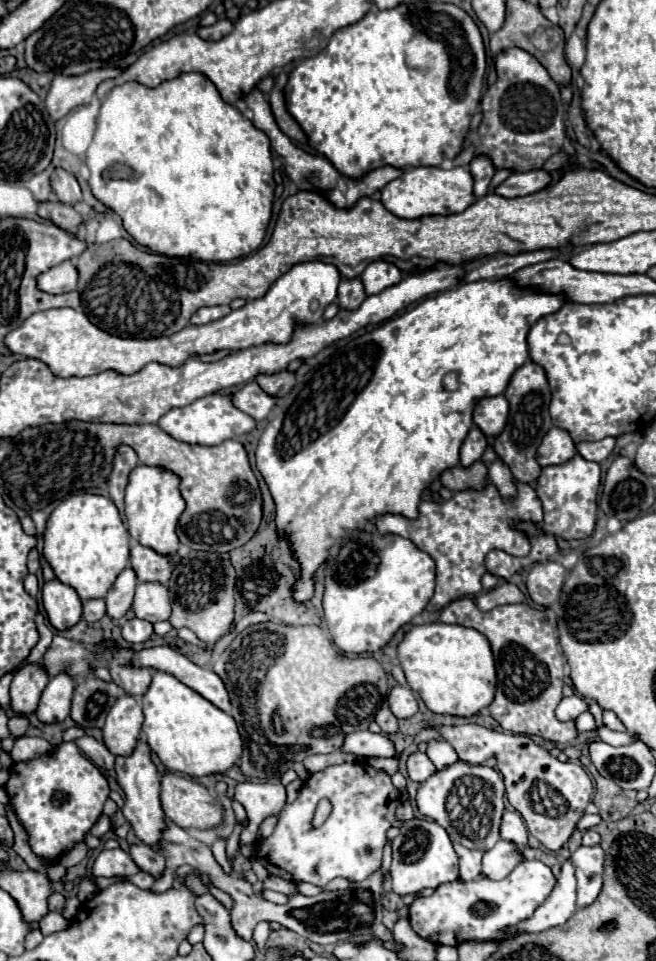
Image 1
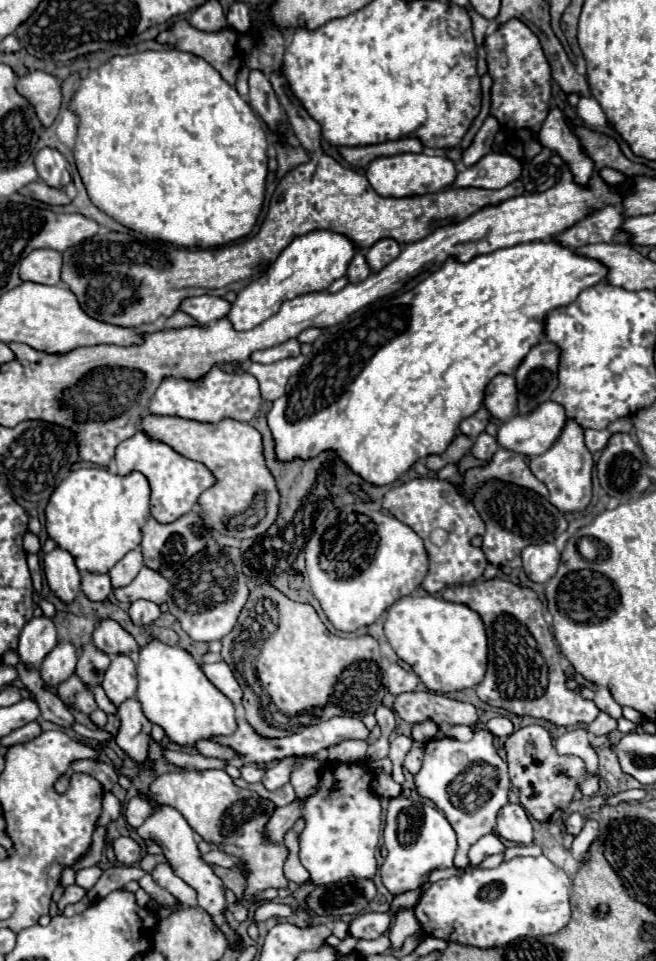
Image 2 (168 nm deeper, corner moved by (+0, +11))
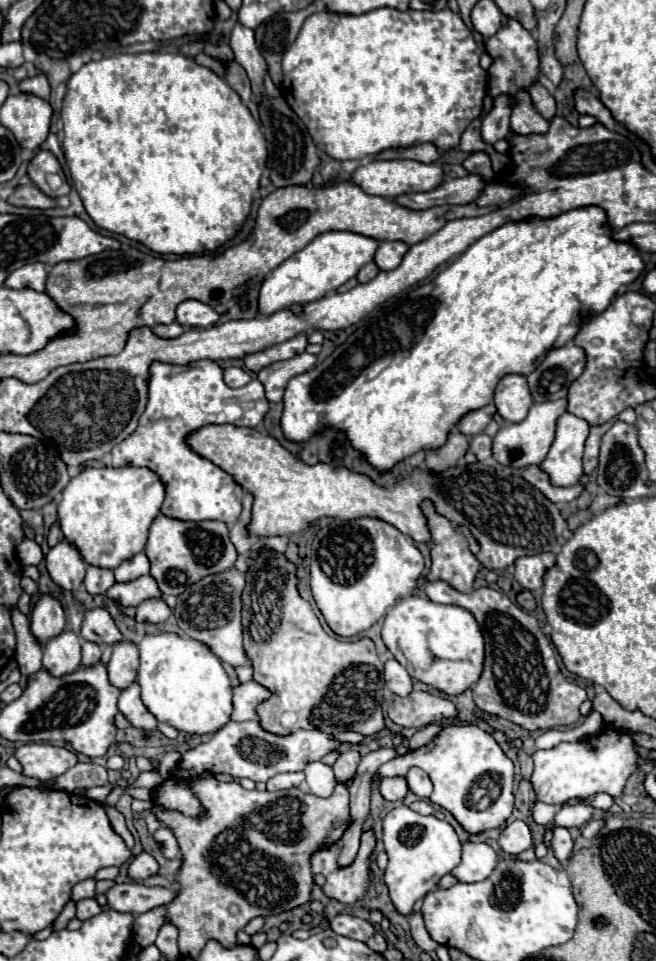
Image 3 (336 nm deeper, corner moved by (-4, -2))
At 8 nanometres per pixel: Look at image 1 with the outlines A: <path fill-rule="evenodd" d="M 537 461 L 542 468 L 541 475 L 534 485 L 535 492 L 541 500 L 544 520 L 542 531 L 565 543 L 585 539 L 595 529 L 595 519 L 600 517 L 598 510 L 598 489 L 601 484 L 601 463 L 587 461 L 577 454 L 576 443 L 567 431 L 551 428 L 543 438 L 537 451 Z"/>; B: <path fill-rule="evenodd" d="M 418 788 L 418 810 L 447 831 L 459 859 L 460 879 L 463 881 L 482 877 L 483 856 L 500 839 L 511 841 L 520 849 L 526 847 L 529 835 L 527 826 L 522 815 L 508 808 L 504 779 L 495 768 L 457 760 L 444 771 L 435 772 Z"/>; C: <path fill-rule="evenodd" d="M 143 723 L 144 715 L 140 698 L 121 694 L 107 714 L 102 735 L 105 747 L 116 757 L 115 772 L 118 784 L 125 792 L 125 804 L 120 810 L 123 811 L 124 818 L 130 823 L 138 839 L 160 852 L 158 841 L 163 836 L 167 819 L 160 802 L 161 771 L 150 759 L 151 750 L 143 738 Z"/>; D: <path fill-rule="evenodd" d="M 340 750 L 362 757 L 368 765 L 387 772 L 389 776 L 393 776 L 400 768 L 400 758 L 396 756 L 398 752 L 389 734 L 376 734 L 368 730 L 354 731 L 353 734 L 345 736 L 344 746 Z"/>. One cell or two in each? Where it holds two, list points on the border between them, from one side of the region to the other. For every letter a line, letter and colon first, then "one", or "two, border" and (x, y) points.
A: two, border (577, 454), (565, 462), (549, 464), (542, 468)
B: two, border (507, 807), (501, 816), (499, 826), (500, 838)
C: two, border (142, 736), (129, 756), (116, 757)
D: two, border (395, 756), (370, 756), (364, 759)

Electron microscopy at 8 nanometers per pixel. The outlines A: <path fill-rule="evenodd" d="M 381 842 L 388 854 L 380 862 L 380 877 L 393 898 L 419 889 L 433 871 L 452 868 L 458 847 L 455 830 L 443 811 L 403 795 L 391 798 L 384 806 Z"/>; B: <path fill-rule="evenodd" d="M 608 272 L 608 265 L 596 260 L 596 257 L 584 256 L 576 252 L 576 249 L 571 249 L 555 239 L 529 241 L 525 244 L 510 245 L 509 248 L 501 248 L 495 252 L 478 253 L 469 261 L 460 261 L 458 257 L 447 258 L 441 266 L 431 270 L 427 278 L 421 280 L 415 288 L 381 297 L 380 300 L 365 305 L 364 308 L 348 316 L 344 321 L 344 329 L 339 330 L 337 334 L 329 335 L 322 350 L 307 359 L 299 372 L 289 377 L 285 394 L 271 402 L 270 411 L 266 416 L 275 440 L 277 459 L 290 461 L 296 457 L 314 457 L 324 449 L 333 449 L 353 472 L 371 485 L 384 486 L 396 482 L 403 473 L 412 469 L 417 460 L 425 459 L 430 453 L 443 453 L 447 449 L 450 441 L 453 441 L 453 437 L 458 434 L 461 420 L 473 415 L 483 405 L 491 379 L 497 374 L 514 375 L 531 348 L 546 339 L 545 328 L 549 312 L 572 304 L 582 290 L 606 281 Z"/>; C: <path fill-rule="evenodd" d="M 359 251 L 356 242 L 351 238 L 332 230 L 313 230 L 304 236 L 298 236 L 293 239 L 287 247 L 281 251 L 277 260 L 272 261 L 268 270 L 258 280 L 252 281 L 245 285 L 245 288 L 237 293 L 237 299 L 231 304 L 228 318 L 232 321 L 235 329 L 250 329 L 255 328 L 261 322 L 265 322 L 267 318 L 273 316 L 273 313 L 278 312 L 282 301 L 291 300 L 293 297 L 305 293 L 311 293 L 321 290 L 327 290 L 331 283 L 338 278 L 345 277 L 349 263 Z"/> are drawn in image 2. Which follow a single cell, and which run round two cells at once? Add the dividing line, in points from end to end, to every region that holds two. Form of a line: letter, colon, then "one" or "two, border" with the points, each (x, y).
A: one
B: one
C: one

